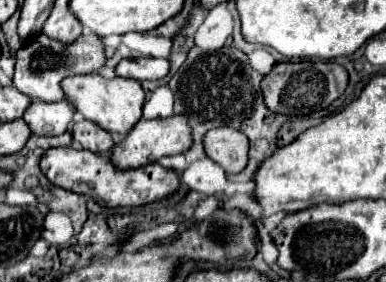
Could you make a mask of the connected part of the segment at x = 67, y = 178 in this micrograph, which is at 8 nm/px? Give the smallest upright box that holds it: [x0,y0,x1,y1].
[40,147,180,207]

